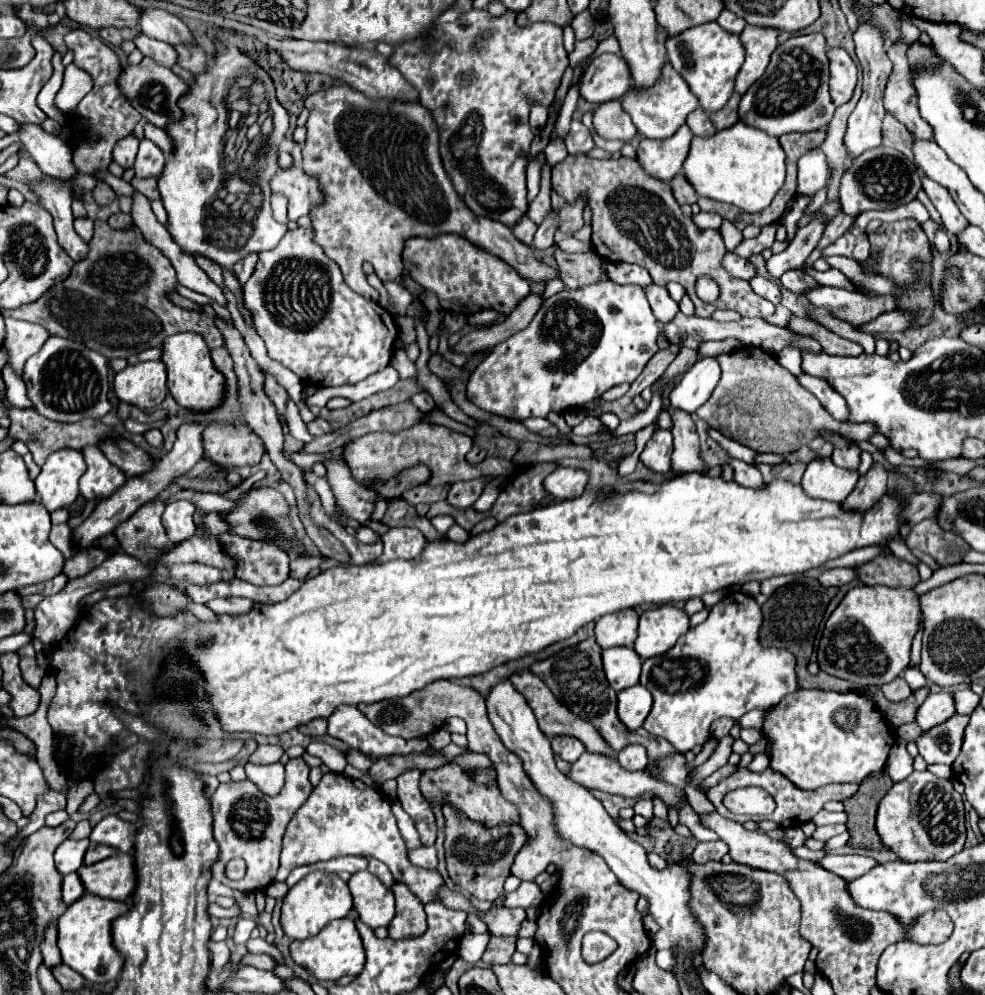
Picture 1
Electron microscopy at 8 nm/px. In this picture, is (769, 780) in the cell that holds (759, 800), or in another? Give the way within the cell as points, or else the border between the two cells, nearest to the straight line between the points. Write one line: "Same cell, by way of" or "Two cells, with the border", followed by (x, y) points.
Two cells, with the border (738, 815), (727, 810), (727, 807), (723, 805), (724, 797), (730, 791), (737, 788), (760, 787), (767, 791), (775, 801), (774, 812), (764, 818)

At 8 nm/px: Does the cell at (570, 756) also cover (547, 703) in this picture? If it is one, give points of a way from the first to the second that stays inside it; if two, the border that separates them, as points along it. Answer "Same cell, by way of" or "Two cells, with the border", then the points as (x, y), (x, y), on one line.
Two cells, with the border (550, 737), (558, 735), (571, 735), (572, 737), (576, 737), (576, 739), (582, 741), (582, 743), (584, 743), (584, 745), (586, 746), (587, 750)

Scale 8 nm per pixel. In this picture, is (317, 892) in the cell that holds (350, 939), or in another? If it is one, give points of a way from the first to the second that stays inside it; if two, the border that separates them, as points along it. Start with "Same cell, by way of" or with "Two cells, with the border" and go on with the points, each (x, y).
Two cells, with the border (295, 940), (312, 938), (320, 933), (325, 926), (328, 926), (328, 923), (336, 919), (345, 919), (352, 915)

